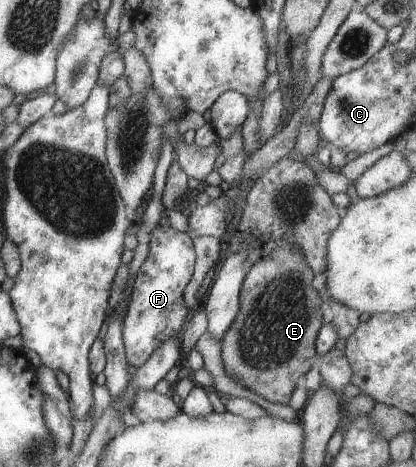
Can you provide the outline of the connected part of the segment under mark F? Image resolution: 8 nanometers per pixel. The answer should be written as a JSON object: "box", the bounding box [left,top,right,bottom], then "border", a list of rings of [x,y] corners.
{"box":[122,225,197,367],"border":[[[158,225],[151,231],[149,253],[137,272],[123,319],[122,334],[128,364],[141,367],[166,340],[178,334],[190,316],[183,301],[185,286],[195,271],[197,254],[193,238],[170,225]]]}

